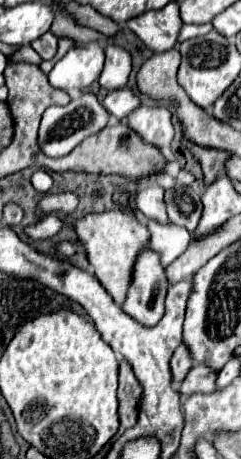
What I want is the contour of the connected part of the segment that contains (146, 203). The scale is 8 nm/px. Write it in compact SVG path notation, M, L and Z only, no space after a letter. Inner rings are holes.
M151 185L145 187L137 193L137 209L143 213L147 219L157 219L161 223L169 223L165 215L165 203L163 203L163 187Z

